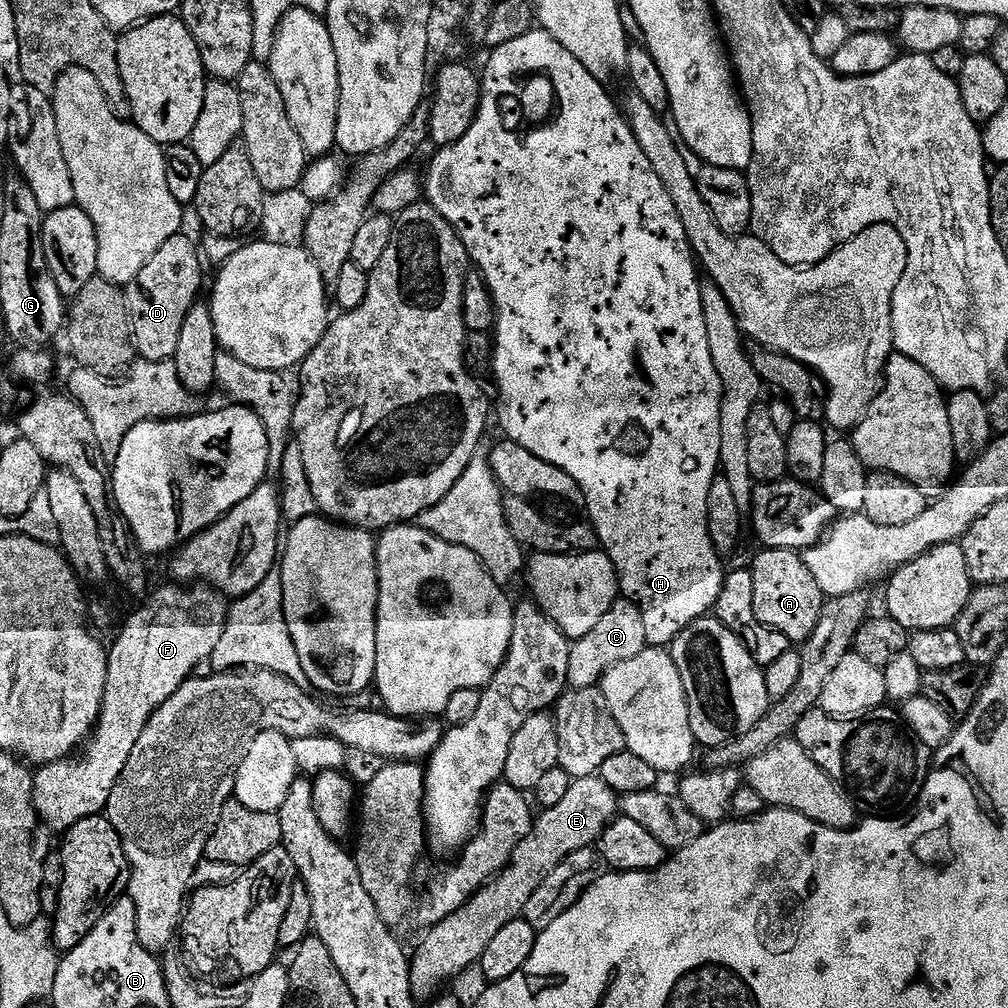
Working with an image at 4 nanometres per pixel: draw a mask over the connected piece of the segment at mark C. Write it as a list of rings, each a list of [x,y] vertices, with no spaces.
[[[618,598],[606,610],[606,614],[586,634],[586,638],[571,641],[570,670],[568,671],[568,688],[594,688],[600,680],[618,662],[626,662],[634,658],[634,654],[642,654],[644,648],[649,647],[646,642],[646,625],[642,623],[642,610],[635,599]]]

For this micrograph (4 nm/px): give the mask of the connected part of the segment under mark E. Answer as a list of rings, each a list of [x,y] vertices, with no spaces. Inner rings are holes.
[[[599,775],[573,779],[562,802],[543,809],[535,817],[530,834],[518,842],[518,850],[514,850],[508,865],[479,888],[458,911],[429,927],[433,928],[425,934],[416,953],[413,951],[410,956],[412,995],[417,1001],[435,997],[441,991],[443,980],[452,980],[467,968],[475,969],[487,944],[502,931],[502,926],[523,917],[526,902],[530,902],[534,890],[542,886],[545,878],[570,854],[593,847],[617,816],[618,793],[610,790]]]

